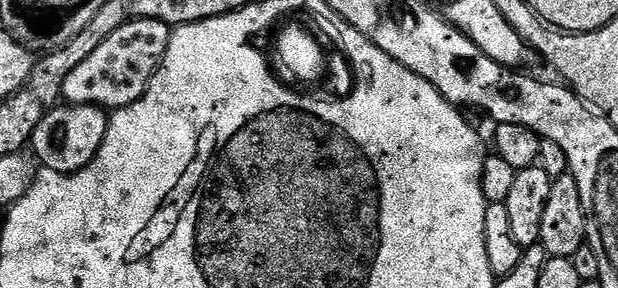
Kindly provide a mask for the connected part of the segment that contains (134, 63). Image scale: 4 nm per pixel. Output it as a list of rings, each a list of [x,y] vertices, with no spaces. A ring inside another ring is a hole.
[[[128,18],[114,33],[109,33],[69,77],[65,77],[62,98],[72,107],[118,109],[138,101],[147,91],[156,69],[169,49],[172,24],[156,19]]]

